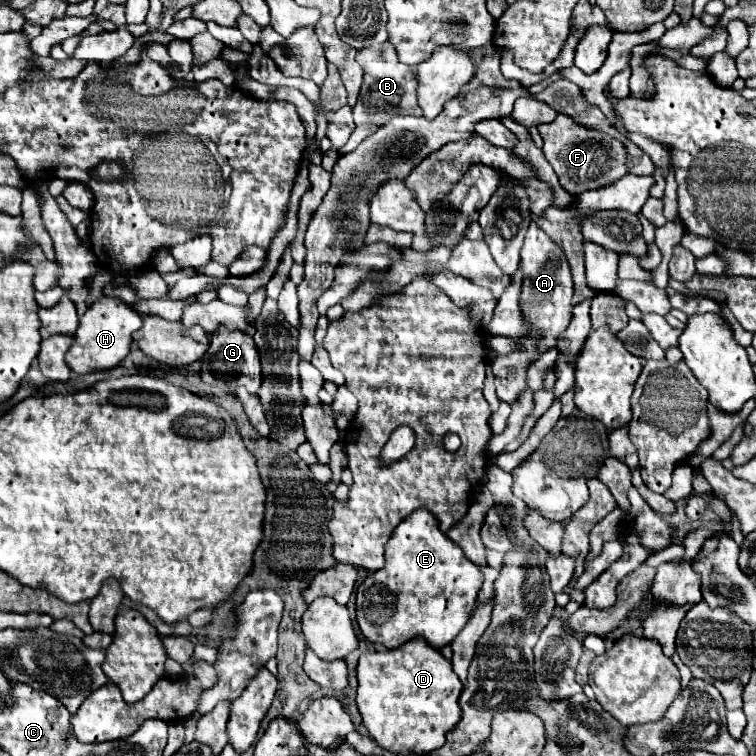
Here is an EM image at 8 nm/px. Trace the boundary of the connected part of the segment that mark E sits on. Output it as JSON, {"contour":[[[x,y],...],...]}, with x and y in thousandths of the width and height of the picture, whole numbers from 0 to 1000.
{"contour":[[[561,672],[548,675],[521,698],[521,706],[511,720],[508,738],[508,751],[492,757],[471,780],[471,823],[479,839],[489,849],[508,852],[511,857],[526,857],[550,841],[561,844],[579,860],[598,852],[627,807],[630,786],[640,770],[635,751],[614,735],[611,725],[582,701],[579,688]]]}

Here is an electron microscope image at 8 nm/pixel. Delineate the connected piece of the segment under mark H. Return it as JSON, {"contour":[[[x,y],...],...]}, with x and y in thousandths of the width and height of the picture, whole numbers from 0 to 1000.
{"contour":[[[135,392],[124,402],[116,405],[114,415],[106,421],[106,431],[98,442],[98,452],[87,468],[87,481],[103,492],[127,492],[127,489],[146,489],[156,484],[172,466],[175,442],[188,431],[188,418],[164,397],[159,394],[140,394]]]}

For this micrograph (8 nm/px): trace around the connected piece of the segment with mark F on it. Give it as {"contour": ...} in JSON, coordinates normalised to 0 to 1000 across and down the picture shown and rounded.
{"contour":[[[738,151],[733,161],[712,167],[712,175],[720,185],[717,201],[722,212],[730,217],[733,228],[743,249],[754,257],[767,257],[770,251],[788,251],[791,246],[804,246],[817,235],[831,230],[831,201],[825,190],[794,190],[780,183],[783,172],[770,169],[759,161],[759,156],[749,156],[749,151]]]}

